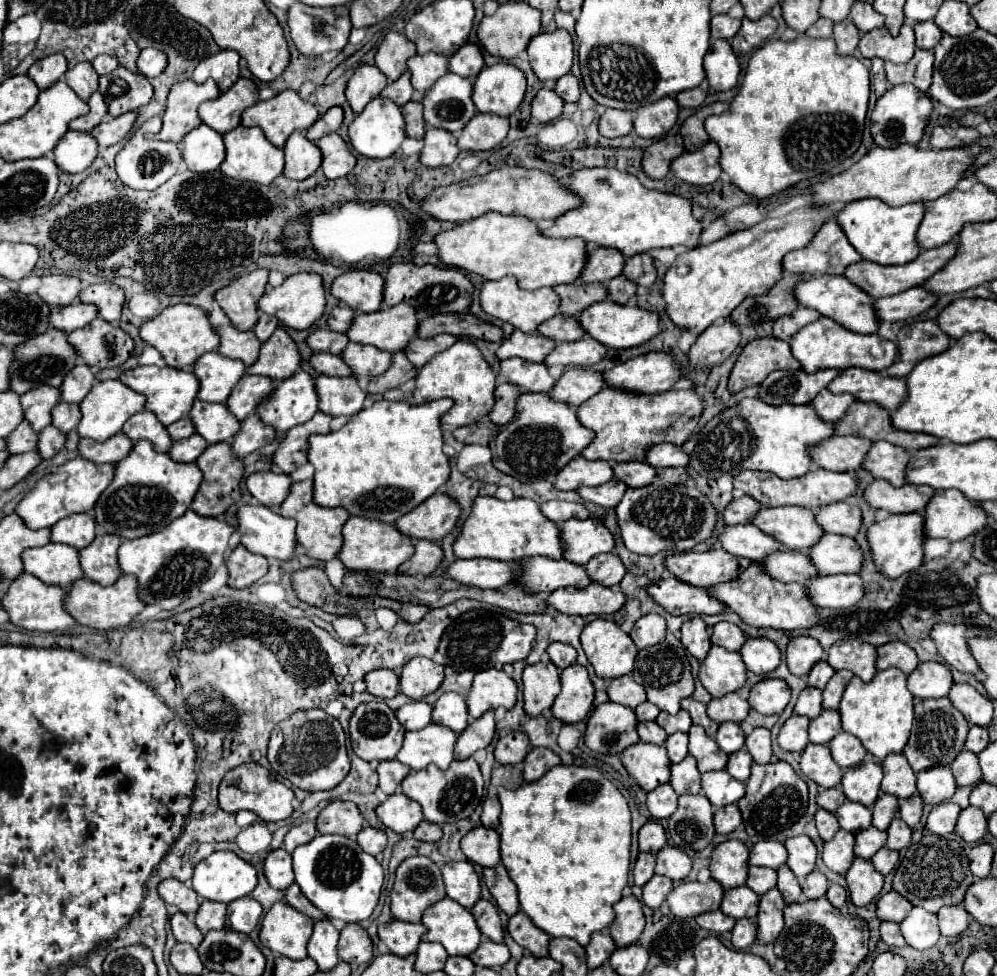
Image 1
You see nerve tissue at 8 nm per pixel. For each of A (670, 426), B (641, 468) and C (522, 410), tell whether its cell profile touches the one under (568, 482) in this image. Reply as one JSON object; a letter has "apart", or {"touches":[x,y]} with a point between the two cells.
{"A":{"touches":[597,459]},"B":{"touches":[613,471]},"C":{"touches":[565,466]}}

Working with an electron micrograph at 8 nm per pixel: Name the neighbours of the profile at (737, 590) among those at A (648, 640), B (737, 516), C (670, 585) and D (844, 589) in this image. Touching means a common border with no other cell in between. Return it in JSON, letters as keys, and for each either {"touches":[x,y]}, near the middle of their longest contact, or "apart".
{"A":"apart","B":"apart","C":{"touches":[717,599]},"D":{"touches":[811,598]}}

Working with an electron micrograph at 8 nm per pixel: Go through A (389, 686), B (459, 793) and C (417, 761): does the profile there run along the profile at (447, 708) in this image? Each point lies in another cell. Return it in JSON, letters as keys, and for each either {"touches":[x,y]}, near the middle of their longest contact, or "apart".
{"A":"apart","B":"apart","C":{"touches":[445,727]}}

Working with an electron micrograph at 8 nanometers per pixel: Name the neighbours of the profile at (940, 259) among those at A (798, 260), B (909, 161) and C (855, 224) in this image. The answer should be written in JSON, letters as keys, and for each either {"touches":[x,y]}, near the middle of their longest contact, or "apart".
{"A":{"touches":[850,265]},"B":"apart","C":{"touches":[891,264]}}

